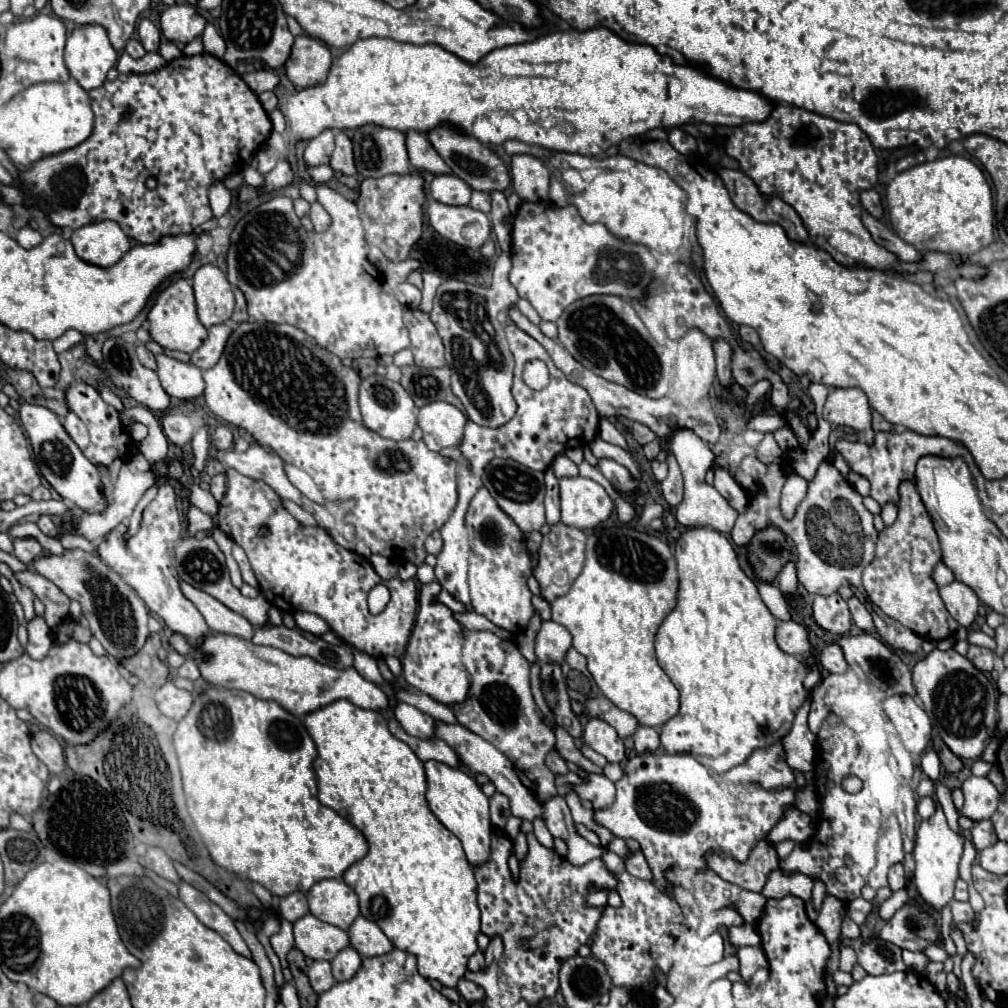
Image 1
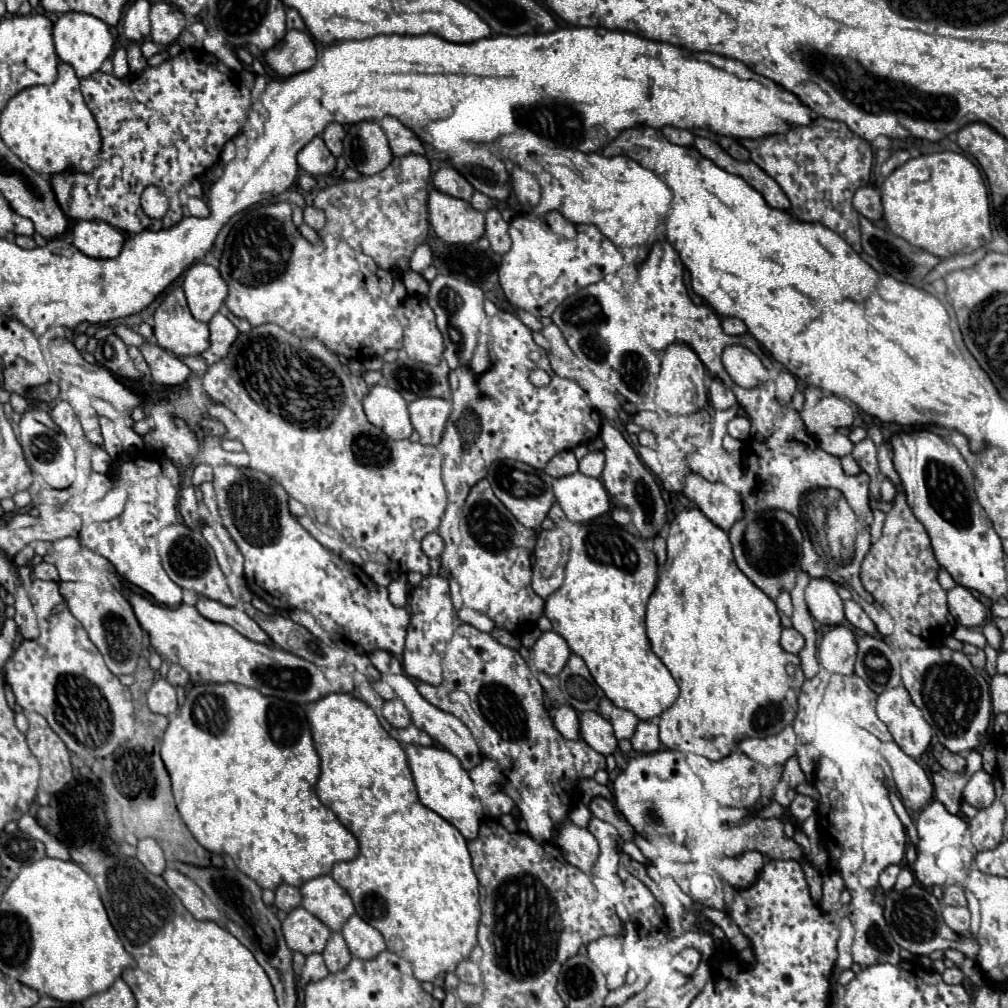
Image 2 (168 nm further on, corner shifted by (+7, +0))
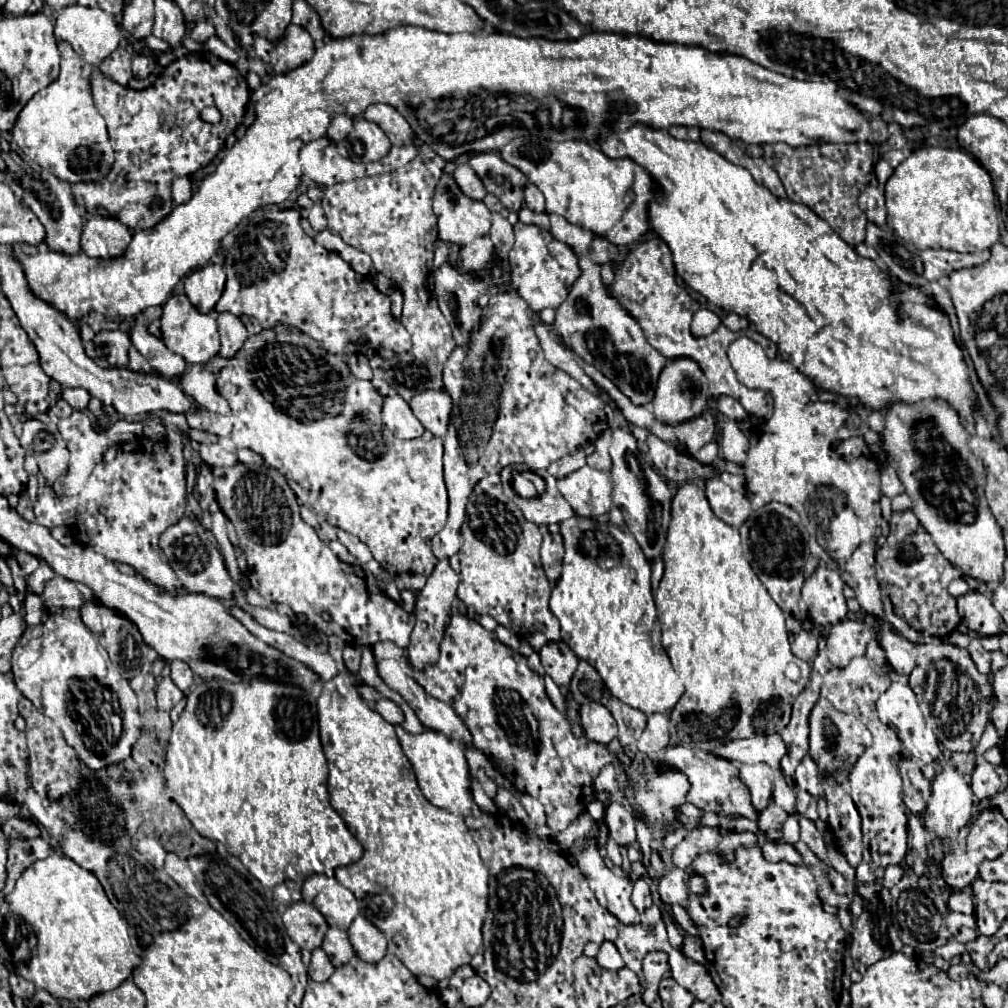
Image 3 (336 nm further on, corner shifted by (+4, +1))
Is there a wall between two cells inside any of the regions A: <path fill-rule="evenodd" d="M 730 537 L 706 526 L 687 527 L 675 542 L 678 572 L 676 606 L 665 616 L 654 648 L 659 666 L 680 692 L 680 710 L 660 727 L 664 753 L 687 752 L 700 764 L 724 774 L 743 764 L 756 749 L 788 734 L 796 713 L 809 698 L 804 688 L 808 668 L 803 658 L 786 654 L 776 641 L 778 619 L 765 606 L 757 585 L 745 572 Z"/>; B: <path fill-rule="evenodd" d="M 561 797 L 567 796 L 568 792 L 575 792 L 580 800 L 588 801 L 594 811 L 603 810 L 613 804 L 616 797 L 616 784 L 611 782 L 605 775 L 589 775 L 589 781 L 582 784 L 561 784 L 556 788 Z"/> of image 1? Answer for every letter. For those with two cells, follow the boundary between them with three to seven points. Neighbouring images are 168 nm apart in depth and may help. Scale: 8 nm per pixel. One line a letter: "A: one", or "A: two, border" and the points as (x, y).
A: one
B: one

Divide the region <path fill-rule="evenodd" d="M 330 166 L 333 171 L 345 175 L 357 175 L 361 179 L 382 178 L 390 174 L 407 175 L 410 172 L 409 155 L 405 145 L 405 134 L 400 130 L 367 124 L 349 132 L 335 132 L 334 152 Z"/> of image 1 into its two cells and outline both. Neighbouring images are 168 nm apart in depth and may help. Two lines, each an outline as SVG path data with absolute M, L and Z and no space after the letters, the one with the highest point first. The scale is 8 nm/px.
M367 124L351 130L352 149L357 176L365 178L382 178L390 174L407 175L410 172L409 155L405 145L405 134L400 130Z
M335 132L334 152L331 155L330 166L333 171L341 171L342 174L349 176L357 175L349 132Z

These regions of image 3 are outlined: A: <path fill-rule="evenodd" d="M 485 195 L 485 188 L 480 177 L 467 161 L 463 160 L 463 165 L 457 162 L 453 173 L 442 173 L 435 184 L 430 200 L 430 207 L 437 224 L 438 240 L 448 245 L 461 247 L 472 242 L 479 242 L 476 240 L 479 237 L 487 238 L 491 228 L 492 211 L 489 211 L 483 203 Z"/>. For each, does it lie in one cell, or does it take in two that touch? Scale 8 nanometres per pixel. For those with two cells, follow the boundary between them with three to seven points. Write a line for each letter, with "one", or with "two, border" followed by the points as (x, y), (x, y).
A: two, border (452, 173), (456, 185), (465, 194), (482, 200)

